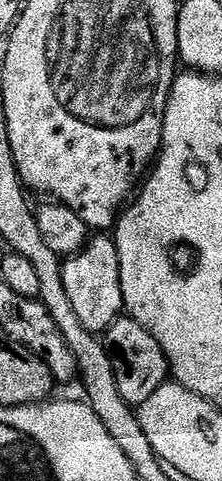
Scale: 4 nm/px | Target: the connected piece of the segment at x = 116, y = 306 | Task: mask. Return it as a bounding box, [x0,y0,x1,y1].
[62,235,123,333]

